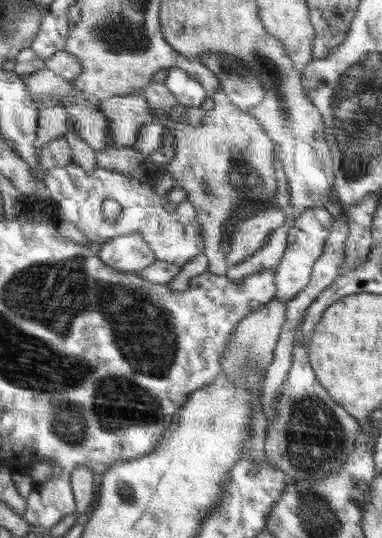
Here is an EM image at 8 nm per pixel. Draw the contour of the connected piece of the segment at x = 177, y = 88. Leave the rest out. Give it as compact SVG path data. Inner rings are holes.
M176 67L168 69L164 84L176 97L177 102L185 106L200 107L206 100L207 92L201 82L185 70Z

